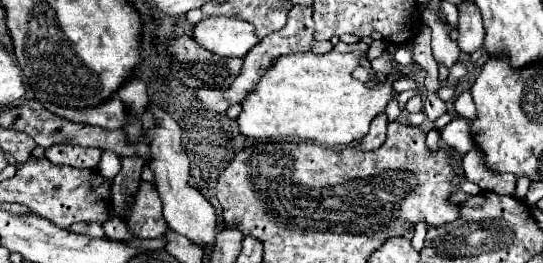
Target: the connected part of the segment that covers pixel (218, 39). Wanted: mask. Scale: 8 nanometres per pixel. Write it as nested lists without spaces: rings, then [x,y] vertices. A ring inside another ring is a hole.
[[[207,17],[197,23],[195,41],[221,57],[245,57],[259,43],[251,23],[229,17]]]

